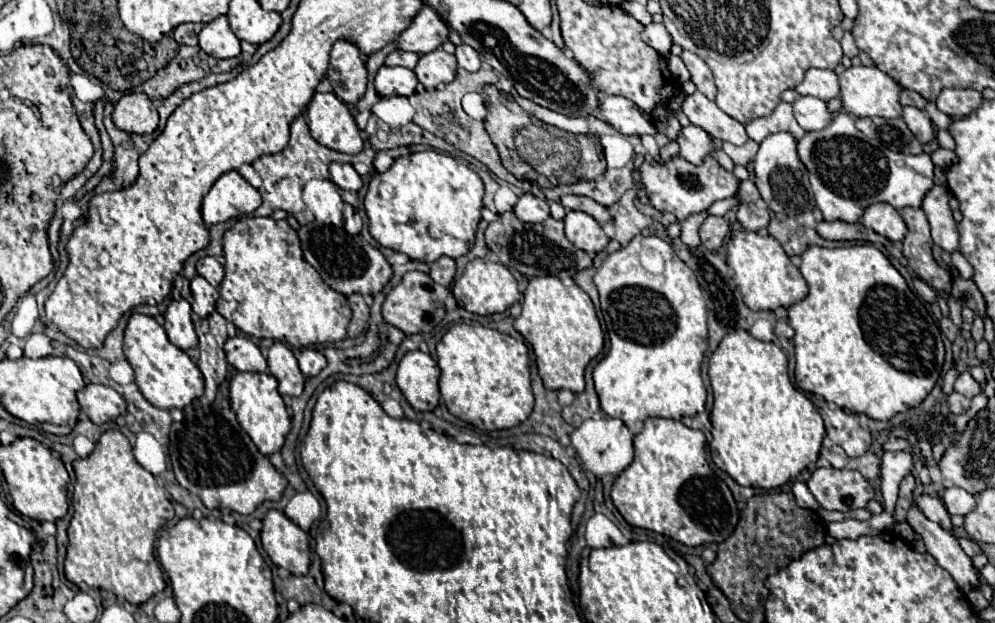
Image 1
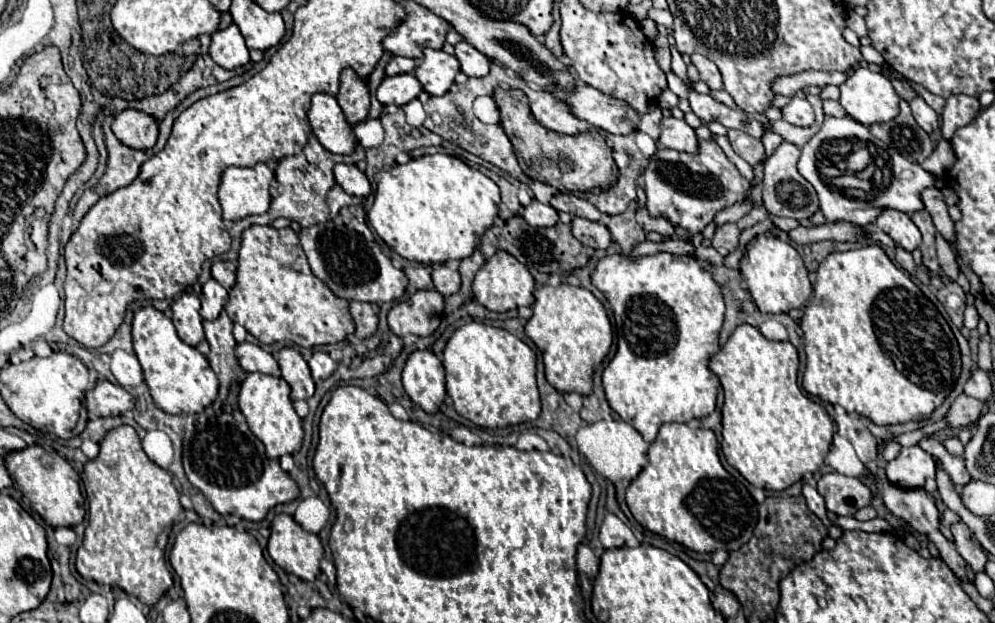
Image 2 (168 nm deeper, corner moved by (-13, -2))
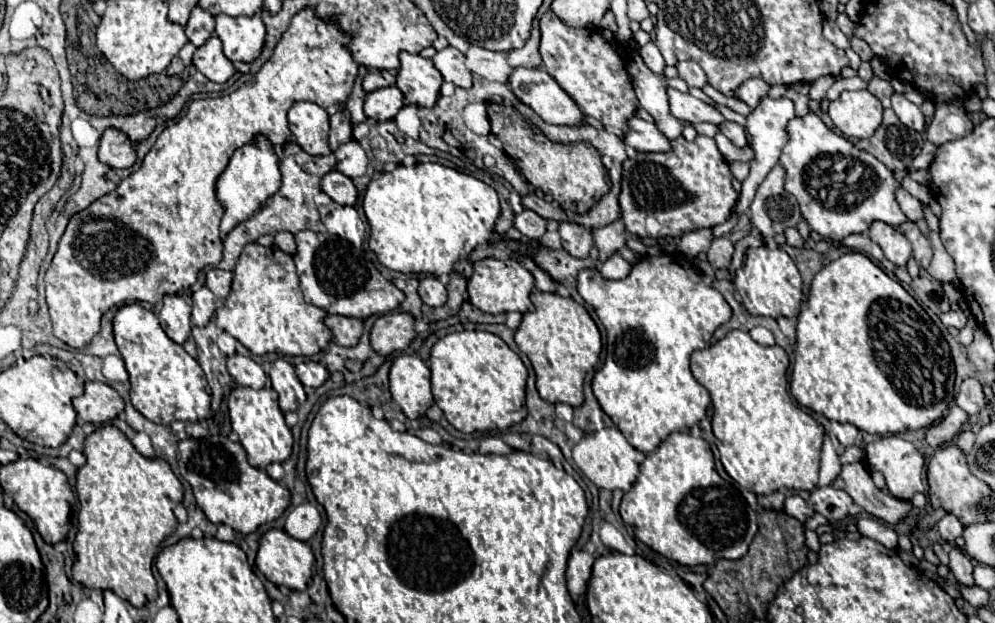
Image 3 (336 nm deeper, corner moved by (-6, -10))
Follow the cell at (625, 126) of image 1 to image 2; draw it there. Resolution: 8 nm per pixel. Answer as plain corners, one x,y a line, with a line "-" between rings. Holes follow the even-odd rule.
575,80
573,90
559,100
579,120
585,120
591,126
611,134
631,134
639,122
637,112
629,110
625,102
609,98
581,80

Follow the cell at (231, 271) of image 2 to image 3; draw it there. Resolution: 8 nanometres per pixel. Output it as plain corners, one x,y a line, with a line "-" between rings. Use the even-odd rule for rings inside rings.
212,268
206,274
206,286
218,296
218,298
226,298
230,294
230,286
232,286
232,272
220,270
220,268

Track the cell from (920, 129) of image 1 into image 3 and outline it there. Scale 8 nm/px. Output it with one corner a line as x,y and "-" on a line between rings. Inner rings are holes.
902,94
892,96
892,108
894,108
894,112
896,112
896,116
900,118
902,124
906,124
906,126
910,126
918,132
924,130
926,120
924,120
922,110
916,104
912,104
910,100
906,100

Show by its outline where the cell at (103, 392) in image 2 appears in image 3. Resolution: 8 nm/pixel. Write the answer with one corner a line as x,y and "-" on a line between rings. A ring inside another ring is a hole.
86,382
84,394
80,398
74,398
74,410
84,422
104,424
124,412
124,400
108,384

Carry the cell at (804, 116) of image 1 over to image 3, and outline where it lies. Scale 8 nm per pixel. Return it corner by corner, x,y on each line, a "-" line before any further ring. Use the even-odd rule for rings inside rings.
762,98
760,104
754,108
754,112
748,116
746,130
752,136
752,150
754,150
756,158
750,162
750,176
742,182
742,192
740,192
740,198
738,198
738,204
736,204
736,212
738,214
748,212
750,202
752,202
752,198
756,194
756,188
760,186
760,182
764,180
764,176
770,172
770,168
778,162
780,150
786,144
786,126
788,126
788,122
794,116
796,116
794,114
794,106
792,106
792,102
788,98
778,98
778,100

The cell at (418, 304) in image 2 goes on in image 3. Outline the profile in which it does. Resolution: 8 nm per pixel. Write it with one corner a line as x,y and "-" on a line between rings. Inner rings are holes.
410,312
384,314
374,322
374,328
370,332
370,344
382,356
406,350
414,338
416,328
414,316

